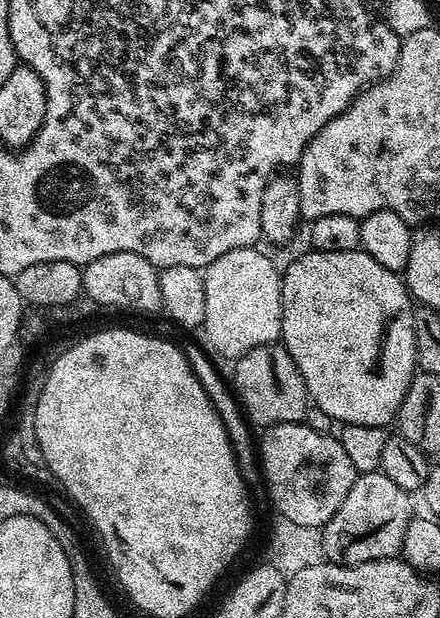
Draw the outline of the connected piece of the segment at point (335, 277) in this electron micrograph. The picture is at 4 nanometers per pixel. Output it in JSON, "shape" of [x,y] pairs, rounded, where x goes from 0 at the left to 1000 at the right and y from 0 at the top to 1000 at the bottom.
{"shape":[[[818,401],[798,408],[705,403],[700,409],[639,443],[636,558],[675,586],[709,655],[734,660],[759,684],[882,691],[900,678],[950,597],[934,471],[905,439],[870,434],[861,421]]]}

